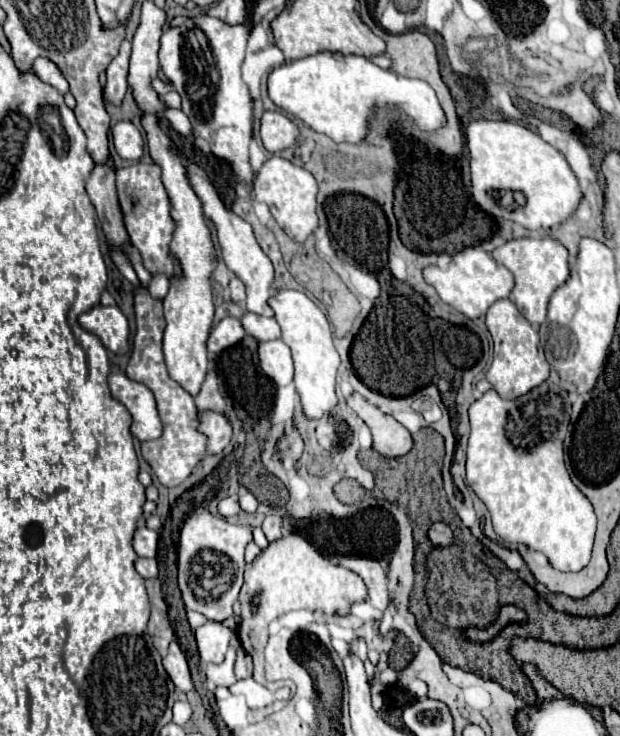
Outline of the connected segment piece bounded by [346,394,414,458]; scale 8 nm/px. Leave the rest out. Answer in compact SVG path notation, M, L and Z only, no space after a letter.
M360 394L348 396L348 406L368 424L374 436L374 448L386 458L398 458L410 452L412 436L410 432L390 414L384 414L370 402L366 402Z

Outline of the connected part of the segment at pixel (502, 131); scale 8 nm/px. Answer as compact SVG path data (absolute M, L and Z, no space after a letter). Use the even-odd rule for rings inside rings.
M506 120L470 122L466 128L466 146L470 150L472 196L484 212L512 220L528 230L550 230L568 220L578 208L582 190L566 158L522 124ZM500 192L522 192L526 196L526 206L514 210L502 208Z

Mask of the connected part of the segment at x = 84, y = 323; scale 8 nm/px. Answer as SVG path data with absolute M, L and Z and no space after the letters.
M94 306L92 310L80 314L78 324L96 334L108 352L126 354L128 348L128 320L118 306Z

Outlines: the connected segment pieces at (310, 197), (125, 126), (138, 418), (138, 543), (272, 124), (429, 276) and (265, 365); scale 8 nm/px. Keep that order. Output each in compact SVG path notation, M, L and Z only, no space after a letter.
M272 156L268 162L260 166L256 182L254 182L254 200L268 204L280 228L294 242L304 242L318 228L316 194L318 194L318 184L314 176L306 168L296 166L290 160L284 160L280 156Z
M118 122L112 126L114 146L120 158L124 160L140 160L144 154L144 138L140 130L132 122Z
M112 368L108 386L112 398L124 404L126 410L132 414L134 422L130 430L140 442L156 440L158 436L162 436L162 424L158 418L154 394L144 384L134 382L126 378L126 374L120 372L118 368Z
M140 526L136 530L136 536L134 536L134 550L138 556L142 558L156 558L156 552L158 552L158 532L146 528L146 526Z
M264 112L262 116L262 128L260 136L264 142L264 148L272 154L282 152L286 148L296 146L298 142L298 126L282 112Z
M464 248L462 252L458 252L450 266L446 270L438 268L438 266L428 266L424 268L424 280L436 288L440 300L448 306L452 306L454 310L458 310L460 314L464 314L466 318L484 318L488 308L502 300L508 298L512 288L514 288L514 276L508 268L500 266L490 252L478 250L478 248Z
M282 340L260 342L258 356L260 356L260 368L262 368L262 372L268 378L272 378L278 386L286 386L286 384L292 382L294 370L292 370L290 348Z

